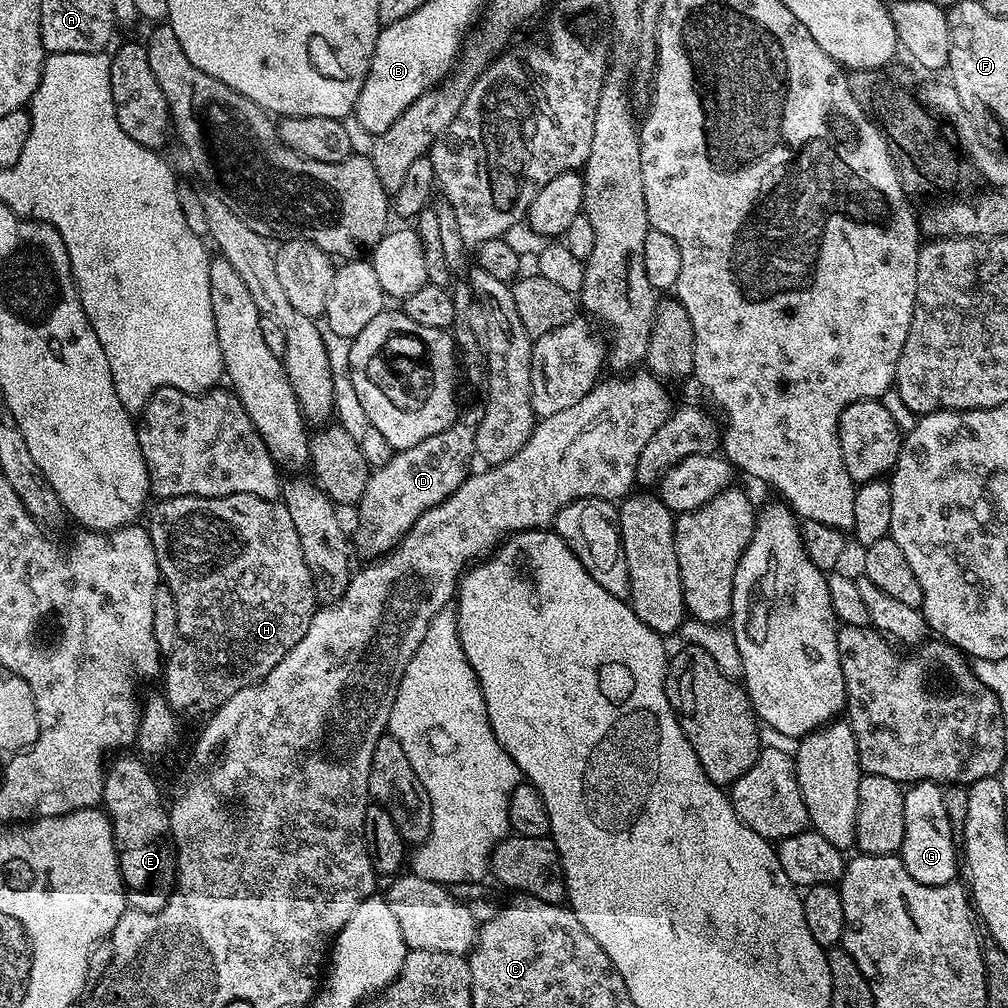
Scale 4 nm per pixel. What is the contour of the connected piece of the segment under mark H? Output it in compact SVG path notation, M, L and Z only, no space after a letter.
M230 494L229 496L165 496L157 499L147 513L146 527L150 534L150 542L154 546L154 554L158 558L160 579L174 594L174 602L178 606L178 634L180 640L172 652L167 653L166 663L162 668L164 689L162 695L177 717L207 717L227 702L238 690L257 684L298 642L302 642L302 634L310 626L310 618L318 607L314 594L314 582L310 578L310 570L306 566L306 558L302 558L302 542L298 542L298 530L294 530L294 521L290 519L290 510L286 510L284 501L277 498L267 500L254 494Z

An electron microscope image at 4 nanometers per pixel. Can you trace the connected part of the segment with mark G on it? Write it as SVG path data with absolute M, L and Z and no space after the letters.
M929 780L911 785L904 793L906 834L902 838L898 855L910 878L926 886L942 886L957 879L958 840L950 830L950 818L946 818L946 806L942 803L943 793L944 788L941 785Z

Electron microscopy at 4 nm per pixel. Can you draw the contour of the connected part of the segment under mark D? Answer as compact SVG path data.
M483 407L468 408L457 415L455 422L442 434L434 434L434 438L426 438L418 442L418 446L410 446L393 451L382 467L375 469L366 482L366 490L362 494L356 516L356 536L354 532L354 548L364 558L379 558L388 555L404 535L434 506L438 506L450 494L462 486L462 482L470 474L472 460L476 456L476 439L478 426L482 422Z

